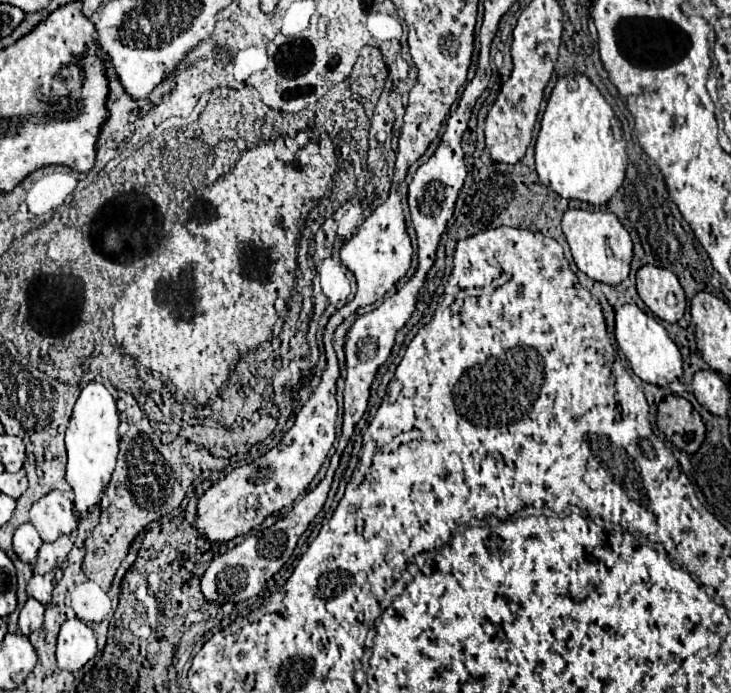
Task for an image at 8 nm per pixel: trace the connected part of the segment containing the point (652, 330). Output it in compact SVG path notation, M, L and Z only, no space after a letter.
M625 304L615 312L615 340L631 364L631 370L649 384L665 386L683 374L681 352L675 342L667 336L665 328L655 316L643 312L637 304Z

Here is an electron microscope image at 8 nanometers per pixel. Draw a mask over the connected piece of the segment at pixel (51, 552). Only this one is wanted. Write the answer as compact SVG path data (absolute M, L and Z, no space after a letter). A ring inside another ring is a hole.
M59 536L55 542L43 544L39 548L39 556L37 556L37 562L35 562L33 570L37 574L47 574L47 572L59 568L65 562L71 548L73 548L73 542L71 542L69 536Z

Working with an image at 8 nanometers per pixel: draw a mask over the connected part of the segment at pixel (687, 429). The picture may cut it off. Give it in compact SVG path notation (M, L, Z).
M665 396L657 406L657 426L671 444L693 454L706 436L706 427L689 400L681 396Z

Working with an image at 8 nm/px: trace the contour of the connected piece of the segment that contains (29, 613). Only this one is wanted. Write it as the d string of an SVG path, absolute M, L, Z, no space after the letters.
M29 598L19 614L19 630L23 636L29 636L31 632L39 630L43 624L43 612L45 606L41 602L37 602L35 598Z

